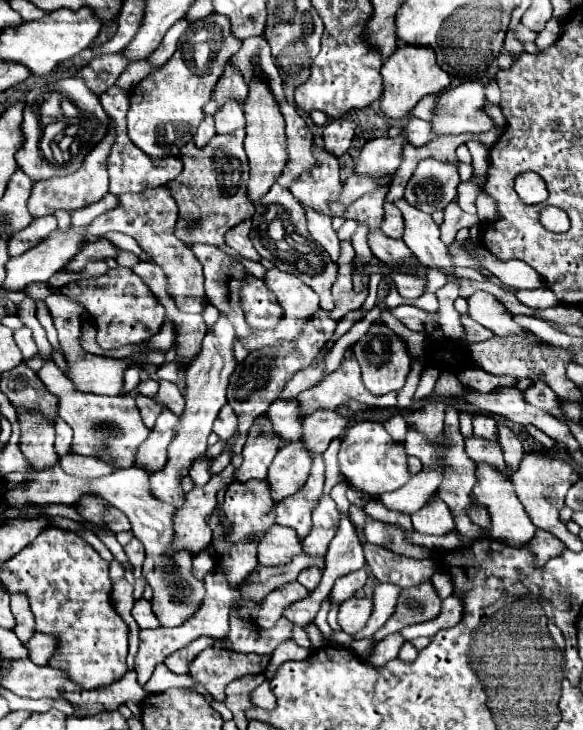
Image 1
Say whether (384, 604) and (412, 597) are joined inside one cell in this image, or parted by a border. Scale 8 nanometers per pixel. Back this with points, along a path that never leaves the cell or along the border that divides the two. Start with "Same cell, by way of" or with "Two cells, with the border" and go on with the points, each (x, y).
Two cells, with the border (354, 639), (369, 639), (373, 637), (373, 634), (389, 621), (389, 618), (396, 612), (402, 589)

